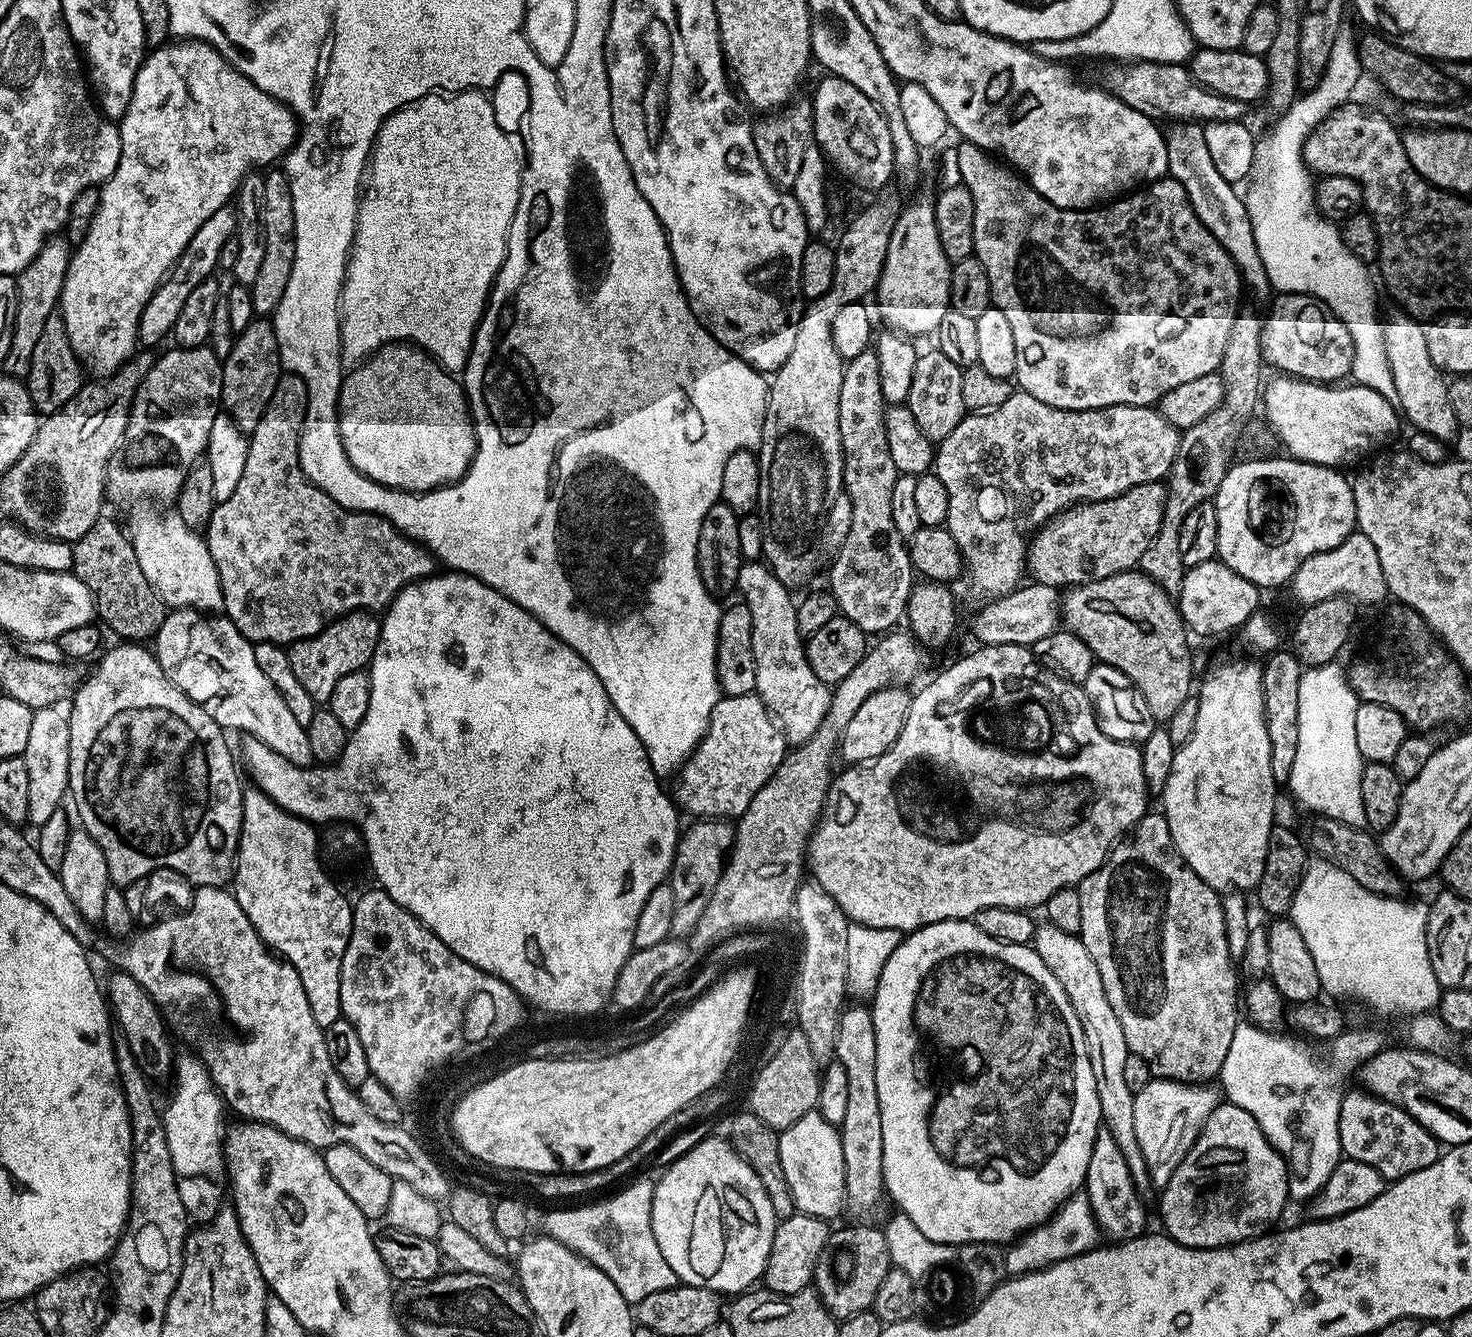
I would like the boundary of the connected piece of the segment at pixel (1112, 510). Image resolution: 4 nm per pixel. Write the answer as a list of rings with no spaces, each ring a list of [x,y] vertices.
[[[1155,480],[1109,500],[1090,500],[1057,512],[1031,537],[1026,565],[1031,579],[1057,590],[1067,590],[1119,572],[1133,571],[1162,526],[1167,498],[1167,487]]]

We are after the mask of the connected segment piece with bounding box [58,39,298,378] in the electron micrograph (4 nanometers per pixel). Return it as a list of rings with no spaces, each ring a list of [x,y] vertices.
[[[185,40],[179,42],[165,42],[153,47],[145,55],[140,63],[138,74],[134,78],[134,90],[130,98],[130,106],[126,110],[124,117],[118,121],[120,129],[120,141],[122,142],[122,154],[118,158],[116,172],[99,189],[100,205],[94,214],[94,218],[88,227],[86,238],[80,244],[75,245],[71,253],[71,260],[65,274],[65,284],[62,286],[58,314],[64,319],[64,329],[70,338],[70,346],[80,357],[83,367],[93,377],[103,378],[113,376],[124,363],[132,359],[138,348],[138,337],[140,335],[140,315],[150,302],[154,290],[164,281],[165,276],[172,271],[176,265],[176,260],[186,250],[186,242],[198,234],[198,226],[214,214],[214,210],[225,207],[235,197],[236,189],[253,170],[260,170],[263,164],[272,164],[283,161],[289,150],[296,145],[298,135],[298,121],[296,116],[280,100],[275,100],[270,94],[258,90],[250,78],[246,78],[238,68],[233,68],[225,60],[224,55],[217,48],[202,40]]]

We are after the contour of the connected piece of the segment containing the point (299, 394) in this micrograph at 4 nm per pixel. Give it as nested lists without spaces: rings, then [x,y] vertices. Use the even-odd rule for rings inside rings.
[[[285,371],[278,378],[278,386],[274,386],[274,394],[270,394],[270,402],[262,414],[258,426],[250,433],[246,470],[242,470],[242,479],[238,481],[238,487],[235,488],[234,494],[230,494],[227,502],[217,504],[216,509],[212,511],[212,517],[206,529],[210,558],[214,558],[214,566],[218,570],[218,578],[224,595],[223,615],[234,622],[234,626],[247,640],[258,644],[270,642],[287,646],[295,640],[310,638],[322,631],[327,624],[334,622],[340,616],[345,616],[348,612],[363,610],[373,614],[383,613],[407,584],[413,584],[415,580],[423,580],[425,576],[433,575],[438,568],[436,557],[423,544],[416,543],[409,536],[403,536],[386,518],[369,512],[346,510],[346,506],[338,506],[338,502],[334,502],[334,498],[330,498],[330,494],[322,494],[322,490],[318,490],[318,486],[309,482],[298,458],[298,446],[300,445],[302,426],[306,422],[307,405],[306,382],[301,376],[295,376],[292,372]]]

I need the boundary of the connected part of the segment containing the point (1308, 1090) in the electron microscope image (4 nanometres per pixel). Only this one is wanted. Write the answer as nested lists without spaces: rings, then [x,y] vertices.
[[[1251,1022],[1237,1023],[1234,1038],[1230,1042],[1230,1051],[1226,1054],[1226,1062],[1222,1062],[1218,1084],[1227,1103],[1242,1106],[1242,1110],[1246,1110],[1246,1114],[1250,1114],[1254,1122],[1258,1122],[1262,1134],[1266,1134],[1266,1138],[1284,1159],[1288,1166],[1289,1197],[1293,1201],[1307,1201],[1320,1192],[1322,1186],[1326,1186],[1326,1178],[1334,1174],[1336,1165],[1342,1159],[1338,1138],[1338,1114],[1346,1088],[1345,1085],[1340,1085],[1340,1072],[1335,1068],[1335,1064],[1342,1063],[1344,1056],[1380,1052],[1387,1047],[1388,1040],[1382,1031],[1374,1028],[1354,1031],[1346,1028],[1342,1035],[1327,1041],[1326,1050],[1320,1053],[1311,1052],[1310,1049],[1303,1048],[1284,1036],[1275,1036],[1274,1033],[1275,1031],[1265,1030]]]

